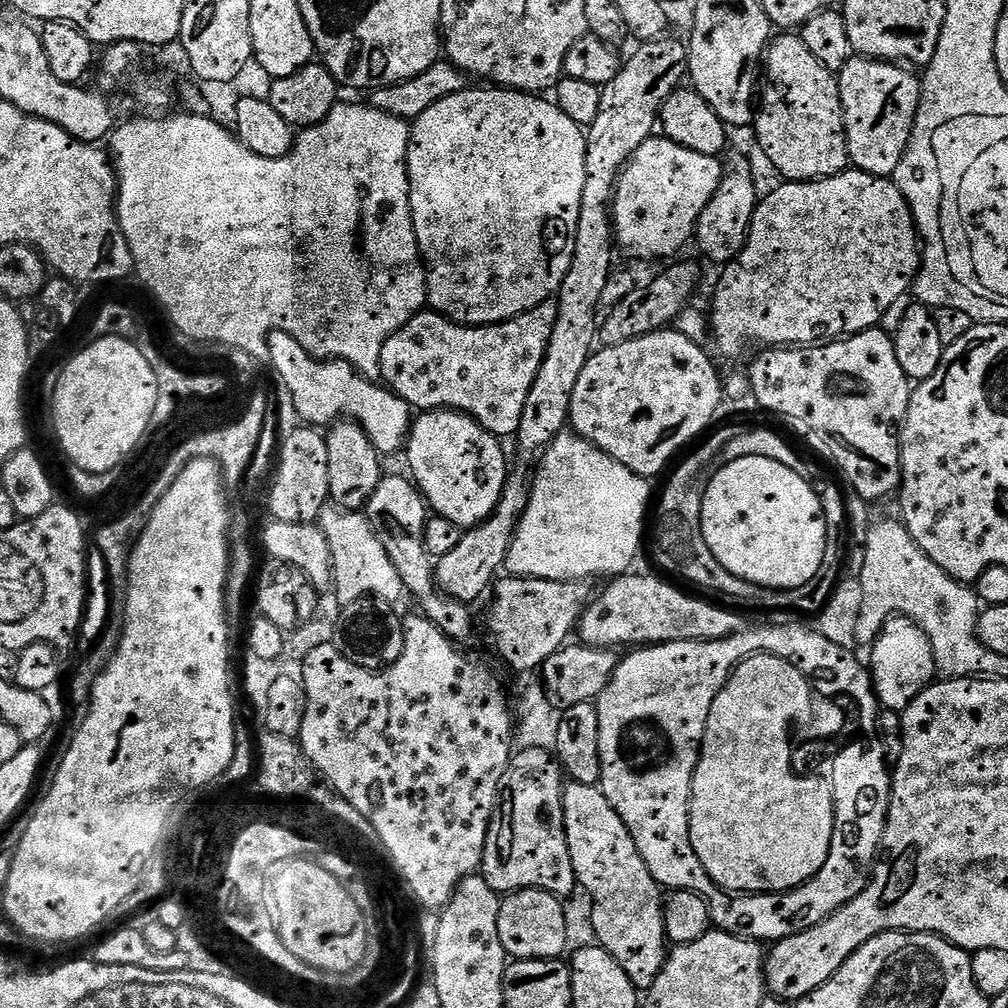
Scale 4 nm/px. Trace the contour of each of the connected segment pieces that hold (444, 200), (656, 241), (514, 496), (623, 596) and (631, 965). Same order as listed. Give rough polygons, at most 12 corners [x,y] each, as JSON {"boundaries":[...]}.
{"boundaries":[[[469,86],[411,125],[431,311],[500,324],[574,258],[588,142]],[[660,134],[612,195],[619,251],[690,244],[726,168]],[[513,467],[498,506],[437,559],[437,587],[467,604],[493,585],[528,505]],[[621,574],[593,595],[591,648],[721,640],[736,612],[656,576]],[[568,780],[566,846],[595,943],[651,988],[660,883],[597,785]]]}

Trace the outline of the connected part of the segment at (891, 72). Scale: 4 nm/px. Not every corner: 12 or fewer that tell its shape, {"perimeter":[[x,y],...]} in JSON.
{"perimeter":[[853,55],[838,74],[848,159],[891,177],[922,80]]}

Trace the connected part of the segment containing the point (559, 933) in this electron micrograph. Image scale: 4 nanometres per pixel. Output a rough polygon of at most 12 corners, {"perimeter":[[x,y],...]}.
{"perimeter":[[542,888],[509,892],[498,938],[512,960],[565,955],[568,916]]}

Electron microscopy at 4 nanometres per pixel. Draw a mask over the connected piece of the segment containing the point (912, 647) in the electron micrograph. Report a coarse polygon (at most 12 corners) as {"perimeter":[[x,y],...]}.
{"perimeter":[[888,619],[870,652],[872,687],[895,714],[937,679],[930,638]]}

